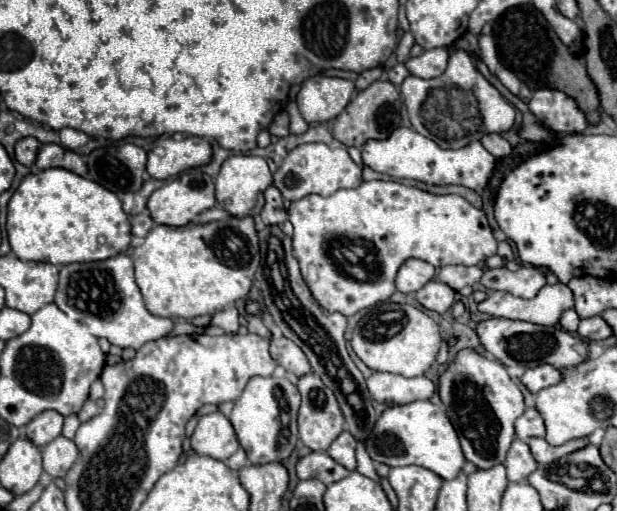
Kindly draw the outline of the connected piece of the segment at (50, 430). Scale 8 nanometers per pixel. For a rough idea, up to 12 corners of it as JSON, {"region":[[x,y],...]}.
{"region":[[46,410],[24,426],[24,436],[44,448],[62,432],[64,418]]}

